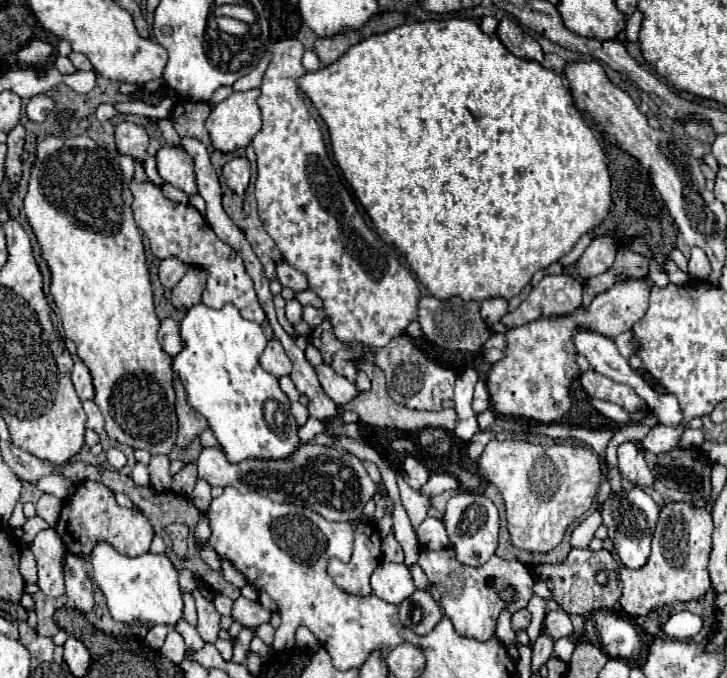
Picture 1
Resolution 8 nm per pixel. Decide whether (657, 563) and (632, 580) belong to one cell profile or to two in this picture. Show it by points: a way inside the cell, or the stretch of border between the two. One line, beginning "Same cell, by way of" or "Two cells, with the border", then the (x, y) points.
Same cell, by way of (647, 575)

